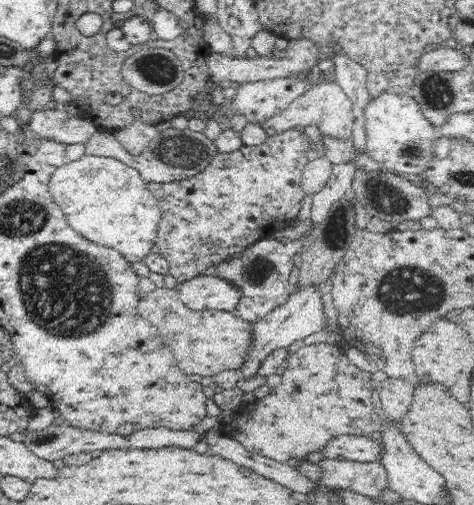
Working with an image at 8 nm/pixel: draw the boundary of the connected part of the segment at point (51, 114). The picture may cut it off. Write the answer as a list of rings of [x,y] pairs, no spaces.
[[[55,104],[30,114],[29,129],[38,137],[65,145],[87,143],[97,127],[89,120],[76,115],[75,109],[56,109]]]

